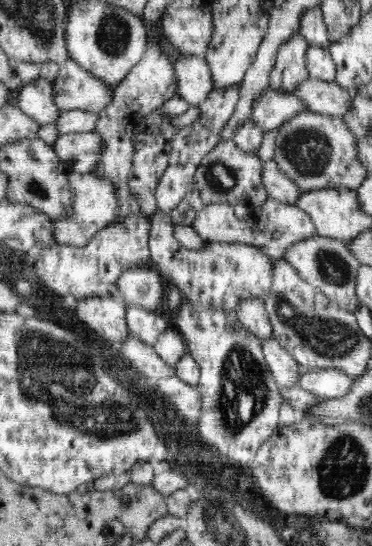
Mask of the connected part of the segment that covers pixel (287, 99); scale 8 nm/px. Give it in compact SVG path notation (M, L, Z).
M270 86L255 99L251 120L262 130L278 129L286 120L307 110L294 93L275 91Z

